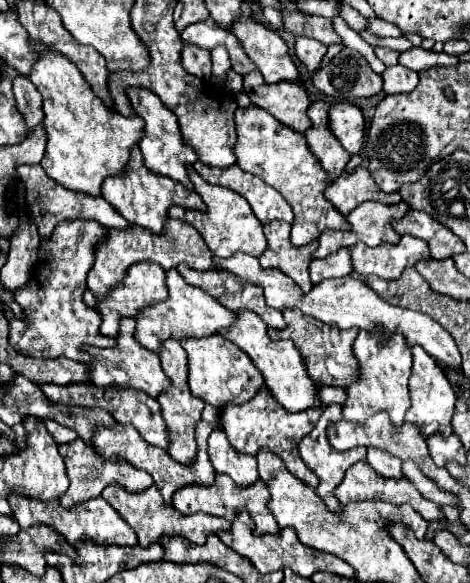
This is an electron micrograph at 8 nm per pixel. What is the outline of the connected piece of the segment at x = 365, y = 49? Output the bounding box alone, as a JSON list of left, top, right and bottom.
[332,16,386,74]

